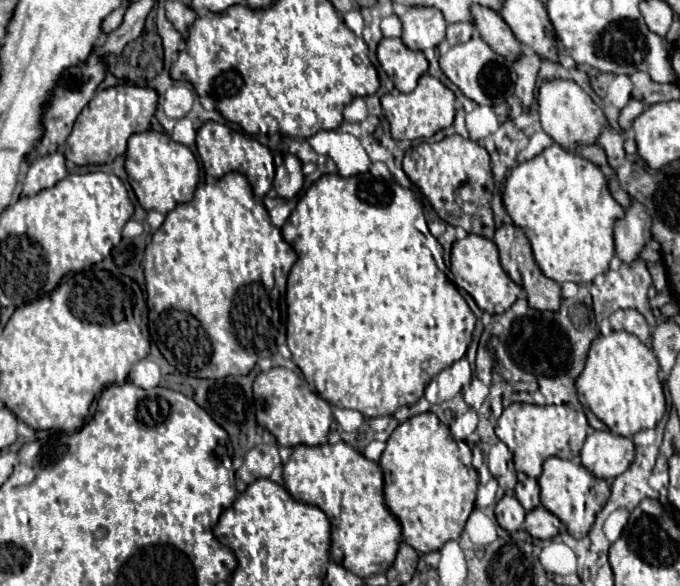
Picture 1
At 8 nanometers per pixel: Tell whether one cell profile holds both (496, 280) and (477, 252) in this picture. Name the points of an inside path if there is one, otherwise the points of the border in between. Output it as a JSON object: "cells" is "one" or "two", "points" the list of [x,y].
{"cells":"one","points":[[488,265]]}

